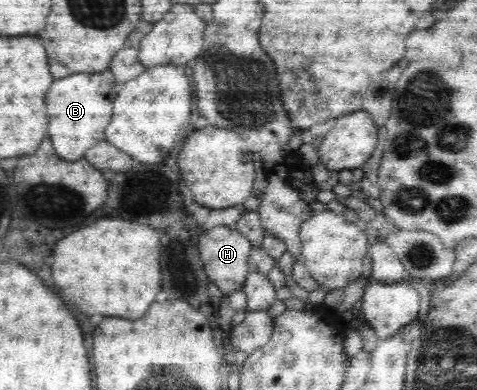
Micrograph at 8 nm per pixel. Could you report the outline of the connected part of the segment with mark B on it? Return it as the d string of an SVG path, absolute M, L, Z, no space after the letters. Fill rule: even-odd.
M105 70L95 73L75 73L71 77L63 77L59 81L55 81L47 93L47 113L49 113L49 135L51 135L51 141L55 145L55 151L57 156L67 161L75 161L84 157L87 153L87 149L91 149L97 141L103 141L105 135L105 127L113 115L111 111L111 103L113 103L113 97L117 95L115 89L115 77L111 70Z

